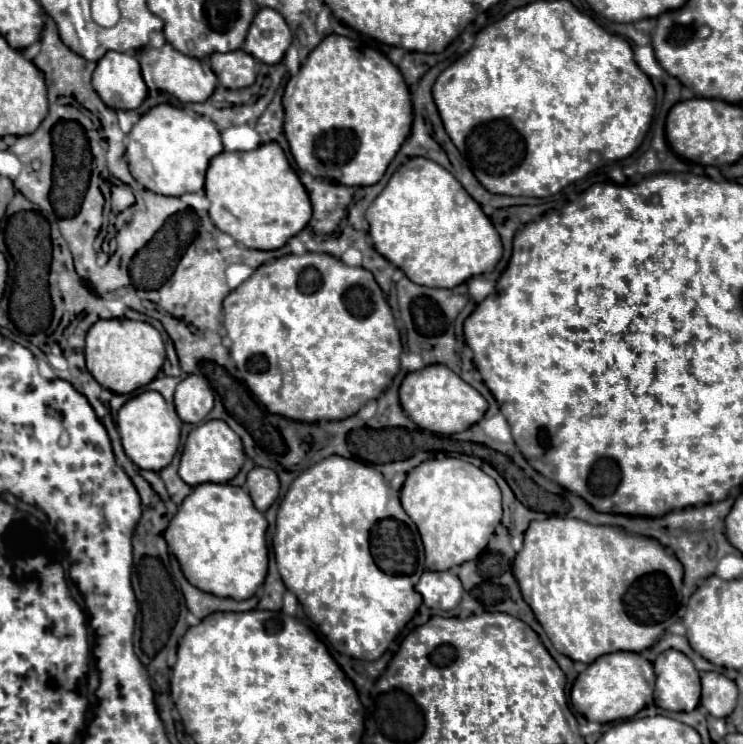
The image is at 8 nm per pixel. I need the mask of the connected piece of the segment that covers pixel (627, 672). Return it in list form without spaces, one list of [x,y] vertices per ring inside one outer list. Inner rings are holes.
[[[611,653],[599,657],[575,679],[571,687],[573,707],[589,721],[597,723],[611,723],[617,719],[633,717],[647,705],[651,697],[651,685],[645,681],[641,665],[643,657],[639,653]]]

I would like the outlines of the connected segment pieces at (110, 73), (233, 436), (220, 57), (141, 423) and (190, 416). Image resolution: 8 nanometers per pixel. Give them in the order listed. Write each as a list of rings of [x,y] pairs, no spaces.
[[[109,51],[97,61],[91,84],[103,103],[111,109],[137,109],[147,95],[134,54]]]
[[[207,421],[193,427],[189,433],[181,455],[179,477],[191,487],[201,483],[227,483],[239,473],[243,461],[245,453],[239,435],[225,421]]]
[[[229,51],[229,53],[213,53],[211,69],[217,75],[219,83],[227,89],[243,89],[249,87],[257,77],[257,59],[249,57],[245,51]]]
[[[143,391],[135,397],[131,397],[117,415],[117,431],[123,441],[123,449],[129,455],[129,459],[139,469],[149,471],[161,471],[165,465],[171,463],[177,447],[179,447],[179,431],[181,421],[173,415],[161,393],[157,391]]]
[[[199,375],[185,377],[175,389],[175,409],[185,423],[201,423],[213,409],[213,391]]]

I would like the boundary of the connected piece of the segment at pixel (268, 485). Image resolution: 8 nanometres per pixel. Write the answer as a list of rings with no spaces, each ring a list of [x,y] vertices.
[[[253,467],[247,475],[247,483],[245,489],[249,491],[255,507],[265,513],[269,509],[269,505],[277,499],[279,495],[279,479],[275,475],[273,469],[265,469],[265,467]]]

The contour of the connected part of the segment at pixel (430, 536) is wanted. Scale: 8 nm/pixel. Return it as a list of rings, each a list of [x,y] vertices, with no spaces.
[[[435,457],[409,471],[401,489],[401,505],[421,533],[425,563],[431,571],[477,559],[501,521],[501,491],[495,479],[455,457]]]

